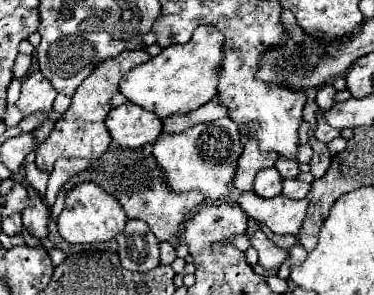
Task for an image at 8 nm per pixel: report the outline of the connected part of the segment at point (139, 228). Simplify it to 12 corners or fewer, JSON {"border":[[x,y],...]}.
{"border":[[142,220],[116,236],[126,270],[160,264],[160,240]]}

